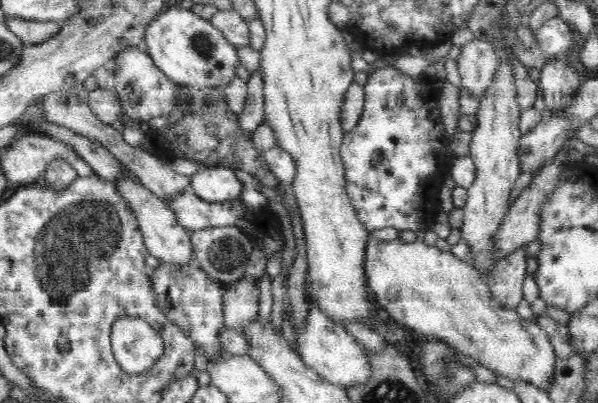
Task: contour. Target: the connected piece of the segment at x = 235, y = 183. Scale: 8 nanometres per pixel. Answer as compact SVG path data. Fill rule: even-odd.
M215 165L197 170L190 183L194 193L205 202L229 202L243 194L241 175L231 167Z

